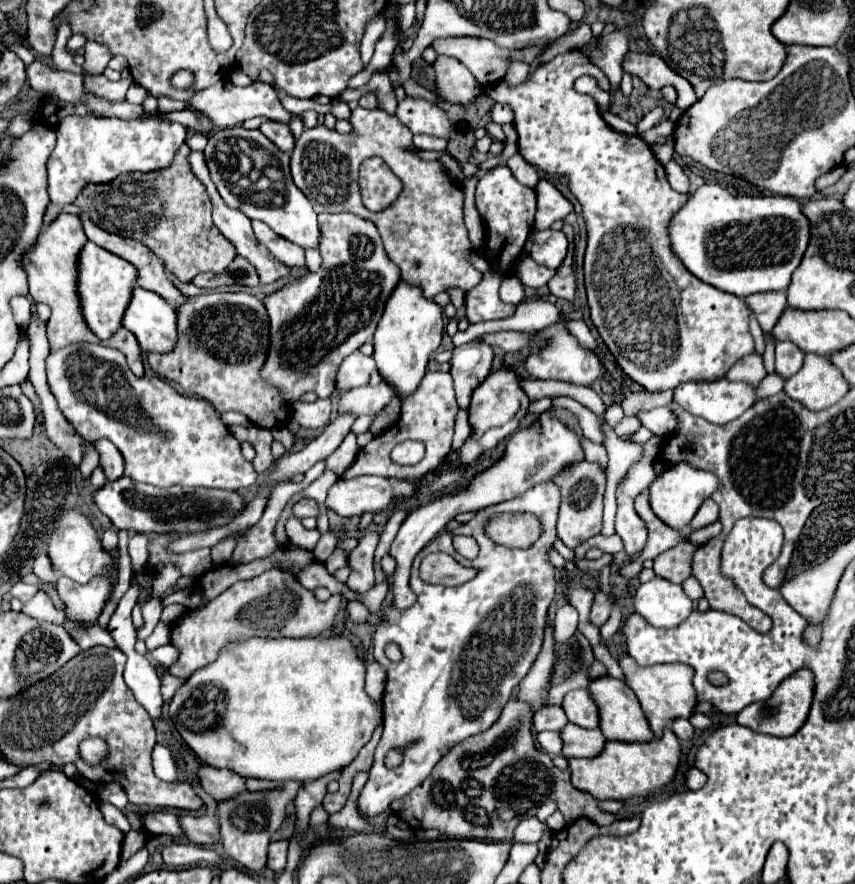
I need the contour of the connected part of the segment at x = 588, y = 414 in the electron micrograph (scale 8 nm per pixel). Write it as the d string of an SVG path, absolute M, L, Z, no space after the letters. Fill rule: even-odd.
M552 397L552 407L564 407L568 411L572 411L582 427L582 435L592 443L604 443L602 423L590 409L586 409L584 405L580 405L578 401L574 401L570 397Z

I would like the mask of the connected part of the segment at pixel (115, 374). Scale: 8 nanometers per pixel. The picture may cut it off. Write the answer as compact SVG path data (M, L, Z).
M68 345L68 349L58 349L54 353L48 355L46 359L46 369L48 369L48 385L50 385L50 391L54 393L56 401L58 401L58 407L60 411L64 413L64 417L74 425L76 433L82 435L84 439L88 441L96 441L100 437L106 437L110 439L118 451L122 453L124 461L126 461L126 477L138 481L138 483L148 483L148 485L154 485L154 487L172 487L172 485L180 485L180 487L206 487L206 489L226 489L226 491L240 491L240 489L246 489L250 485L256 483L256 471L252 467L250 461L246 461L242 457L242 451L240 451L240 443L236 441L236 437L230 435L230 431L222 425L220 421L220 415L216 413L216 409L204 401L204 399L198 399L198 397L184 397L180 393L176 393L176 389L172 389L164 379L160 379L158 375L144 375L142 379L134 377L126 365L126 359L122 357L122 353L116 353L116 349L110 349L110 347L104 347L104 345Z

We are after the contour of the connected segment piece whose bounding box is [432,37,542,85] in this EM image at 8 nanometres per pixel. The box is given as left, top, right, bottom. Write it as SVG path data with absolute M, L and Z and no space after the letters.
M478 37L438 39L432 43L432 47L436 53L456 57L460 63L464 63L470 69L470 73L480 81L480 85L496 83L506 75L506 57L532 63L536 55L542 53L540 47L526 47L520 51L502 51L492 41L478 39Z

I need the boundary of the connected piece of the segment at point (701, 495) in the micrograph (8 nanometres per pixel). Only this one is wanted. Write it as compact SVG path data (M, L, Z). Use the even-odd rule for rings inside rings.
M678 463L670 469L666 469L666 473L662 473L662 477L658 477L652 485L650 485L650 505L652 511L672 529L682 529L684 525L688 525L694 517L694 513L698 511L700 503L710 497L714 491L718 489L718 478L714 473L696 469L688 463Z

